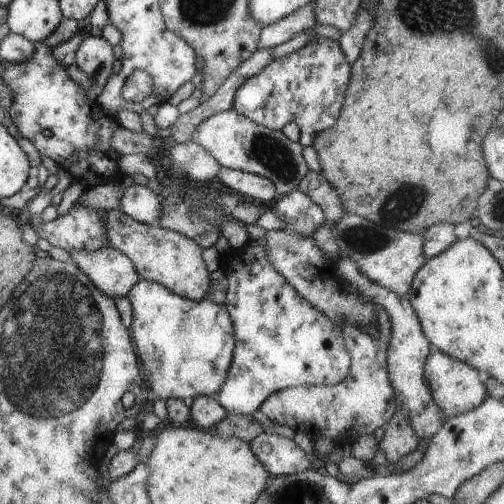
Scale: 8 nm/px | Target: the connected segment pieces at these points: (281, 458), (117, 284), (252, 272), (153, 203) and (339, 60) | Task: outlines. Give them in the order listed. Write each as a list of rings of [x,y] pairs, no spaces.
[[[263,432],[249,444],[271,475],[295,475],[312,469],[315,455],[306,454],[294,439]]]
[[[106,245],[97,251],[71,251],[71,260],[80,267],[101,293],[108,297],[127,296],[139,281],[133,262],[120,251]]]
[[[251,237],[244,249],[232,250],[231,247],[222,253],[219,253],[220,268],[224,270],[227,276],[227,287],[225,304],[226,310],[230,315],[235,334],[235,349],[233,352],[232,364],[227,372],[226,380],[221,386],[221,389],[215,394],[215,399],[218,404],[227,413],[251,415],[252,412],[258,410],[260,405],[271,395],[281,390],[297,387],[297,386],[312,386],[312,385],[335,385],[341,383],[351,371],[351,356],[344,344],[343,330],[335,322],[332,322],[325,314],[322,314],[317,308],[314,308],[309,302],[306,302],[295,290],[292,285],[280,274],[272,264],[272,261],[267,257],[267,248],[265,247],[264,237]]]
[[[135,185],[122,188],[121,211],[138,222],[158,227],[161,199],[149,187]]]
[[[324,37],[312,38],[300,50],[276,57],[267,67],[248,77],[236,91],[233,109],[272,130],[281,131],[288,122],[294,122],[300,128],[298,142],[310,147],[316,134],[336,124],[350,77],[351,64],[339,43]]]

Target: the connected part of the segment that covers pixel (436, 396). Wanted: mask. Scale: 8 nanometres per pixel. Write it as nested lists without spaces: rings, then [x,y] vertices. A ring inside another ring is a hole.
[[[432,349],[427,356],[424,370],[425,380],[431,390],[432,398],[446,417],[455,417],[474,410],[488,397],[486,387],[480,380],[478,369],[436,349]]]

